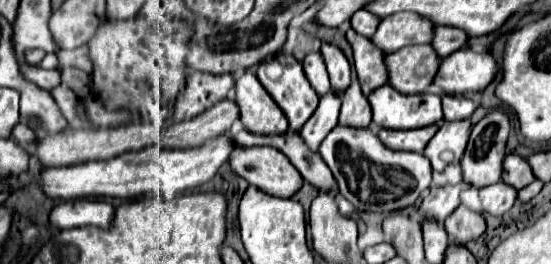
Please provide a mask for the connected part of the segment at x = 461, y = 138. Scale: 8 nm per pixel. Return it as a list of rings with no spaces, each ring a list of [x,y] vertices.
[[[461,120],[461,122],[441,122],[437,134],[429,140],[429,144],[425,146],[423,154],[429,158],[433,170],[443,170],[445,162],[439,158],[439,154],[443,150],[451,150],[455,154],[455,162],[461,158],[465,146],[467,146],[467,138],[469,138],[469,120]]]

